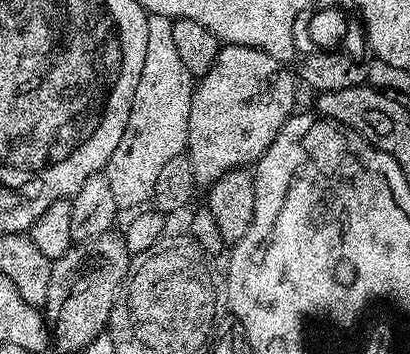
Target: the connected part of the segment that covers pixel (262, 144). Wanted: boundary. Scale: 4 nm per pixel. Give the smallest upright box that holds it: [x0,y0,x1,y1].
[185,44,296,188]

